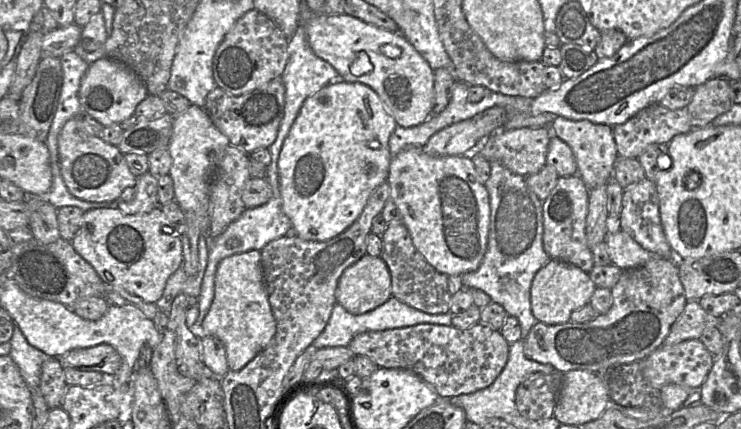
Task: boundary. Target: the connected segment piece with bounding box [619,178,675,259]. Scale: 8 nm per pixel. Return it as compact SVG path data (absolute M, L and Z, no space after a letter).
M648 178L623 189L619 229L628 233L645 250L662 258L673 258L674 254L665 237L661 224L659 200L655 183Z

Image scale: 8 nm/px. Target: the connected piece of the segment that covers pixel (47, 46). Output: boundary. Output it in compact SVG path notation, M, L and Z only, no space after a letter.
M72 23L65 27L58 27L43 35L41 58L61 58L66 52L71 51L81 40L82 27Z

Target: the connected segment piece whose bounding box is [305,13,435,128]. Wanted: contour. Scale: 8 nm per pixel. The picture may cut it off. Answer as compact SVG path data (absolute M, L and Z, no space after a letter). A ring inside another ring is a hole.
M317 13L305 22L308 43L313 52L330 63L347 82L359 82L373 89L385 108L393 116L397 126L410 128L426 121L434 106L434 75L428 62L415 50L413 45L399 32L366 23L346 14ZM389 44L401 49L401 55L390 59L381 53L381 47Z

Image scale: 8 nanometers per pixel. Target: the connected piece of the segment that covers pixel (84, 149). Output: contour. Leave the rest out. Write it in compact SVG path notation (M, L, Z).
M80 116L68 120L59 133L58 153L62 178L69 192L76 198L88 202L115 202L118 201L126 188L136 185L137 177L131 173L124 155L116 146L110 145L99 137L89 134L85 130Z

